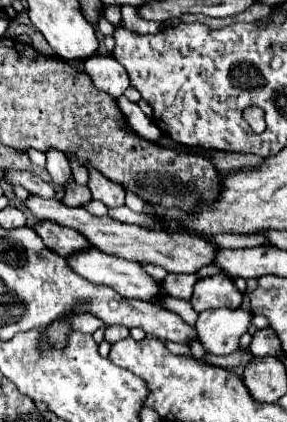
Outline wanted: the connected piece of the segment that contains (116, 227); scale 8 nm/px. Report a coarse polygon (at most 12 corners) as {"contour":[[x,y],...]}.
{"contour":[[40,196],[40,220],[82,232],[96,248],[170,274],[194,274],[216,246],[92,216]]}

